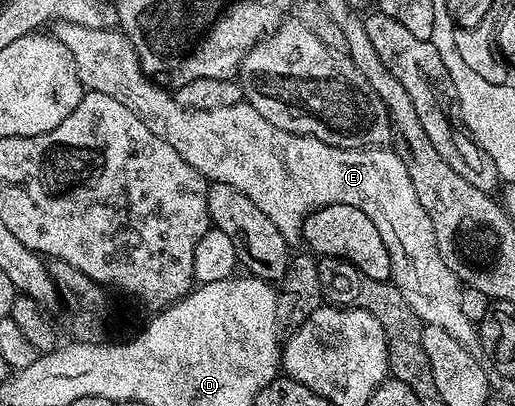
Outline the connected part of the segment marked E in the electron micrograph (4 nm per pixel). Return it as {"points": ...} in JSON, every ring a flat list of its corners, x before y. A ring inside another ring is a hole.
{"points":[[58,22,52,27,52,37,64,44,67,52,75,60,77,75,82,87,86,91,103,92,103,96,111,96,119,100,159,140,171,144,191,168,195,168,209,182,222,182,231,184,231,188,239,188,279,232,291,244,301,238,301,229,305,217,312,210,318,210,331,204,351,204,351,208,359,208,375,228,379,228,379,236,383,236,383,244,387,244,389,255,393,261,392,283,401,289,403,300,411,304,415,316,419,316,421,323,435,328,447,328,459,344,470,348,476,347,479,342,479,330,474,322,467,320,459,309,459,296,463,284,447,268,443,256,439,256,439,248,435,240,435,228,431,228,431,216,423,212,423,204,419,204,419,196,415,196,415,188,411,185,411,176,407,176,407,168,403,168,403,160,399,160,396,150,392,148,374,148,372,150,348,150,335,148,331,144,323,144,323,140,308,138,302,134,289,134,283,128,275,128,255,108,244,100,238,100,234,106,217,106,214,110,184,110,166,87,158,86,141,71,139,60,135,56,135,48,126,40,120,29,100,30,99,28,83,28,79,24]]}

